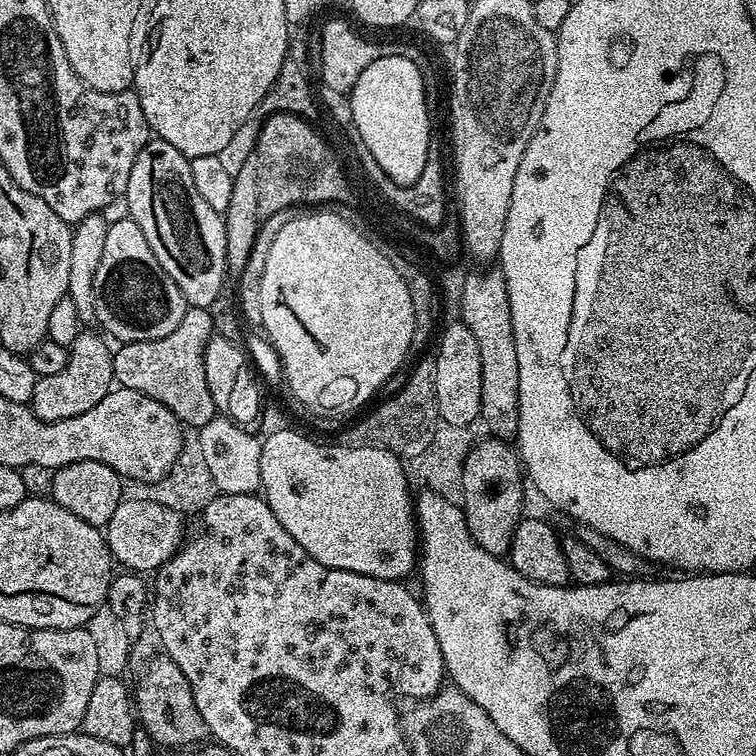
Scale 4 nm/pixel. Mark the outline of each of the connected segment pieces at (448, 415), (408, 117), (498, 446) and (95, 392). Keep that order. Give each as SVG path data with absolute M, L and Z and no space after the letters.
M462 322L448 324L440 336L436 362L436 397L440 419L450 426L472 426L480 420L482 406L482 358L478 358L478 342Z
M402 56L378 58L370 62L366 70L362 70L358 82L354 82L350 103L354 126L357 127L362 140L366 142L367 149L374 154L378 166L394 183L409 185L418 182L418 174L422 174L428 161L430 151L428 143L432 140L432 124L428 121L430 109L424 97L424 78L420 68L410 58Z
M477 439L465 460L461 480L462 507L474 542L482 546L482 550L504 558L511 553L512 539L522 519L520 511L524 508L526 476L517 449L509 441L487 439Z
M81 330L78 338L74 338L72 347L68 349L66 370L37 379L30 407L38 418L46 422L58 422L62 418L86 414L86 410L98 406L98 402L102 402L102 398L106 398L106 394L112 391L113 349L108 348L109 341L99 331L92 331L96 330Z

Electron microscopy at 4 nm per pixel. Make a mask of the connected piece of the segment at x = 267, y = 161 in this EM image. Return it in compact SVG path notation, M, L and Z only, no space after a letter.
M278 112L269 116L259 125L258 131L251 141L253 149L246 161L239 161L234 172L234 194L230 194L230 206L222 213L224 229L226 230L226 266L227 279L239 281L242 270L246 270L246 262L250 258L250 250L254 250L254 238L258 238L258 230L262 230L262 222L287 208L299 209L299 204L319 206L322 203L338 202L338 198L346 198L347 192L344 180L337 171L332 156L325 151L324 144L300 123L297 116Z

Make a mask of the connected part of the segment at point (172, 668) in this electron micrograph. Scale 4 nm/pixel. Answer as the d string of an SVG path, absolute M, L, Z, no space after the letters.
M167 654L159 655L145 666L136 688L134 684L134 707L139 727L143 731L145 728L149 738L164 748L172 748L175 744L199 745L209 739L208 727L202 722L202 714L198 714L190 682L186 682L186 674L182 674Z

